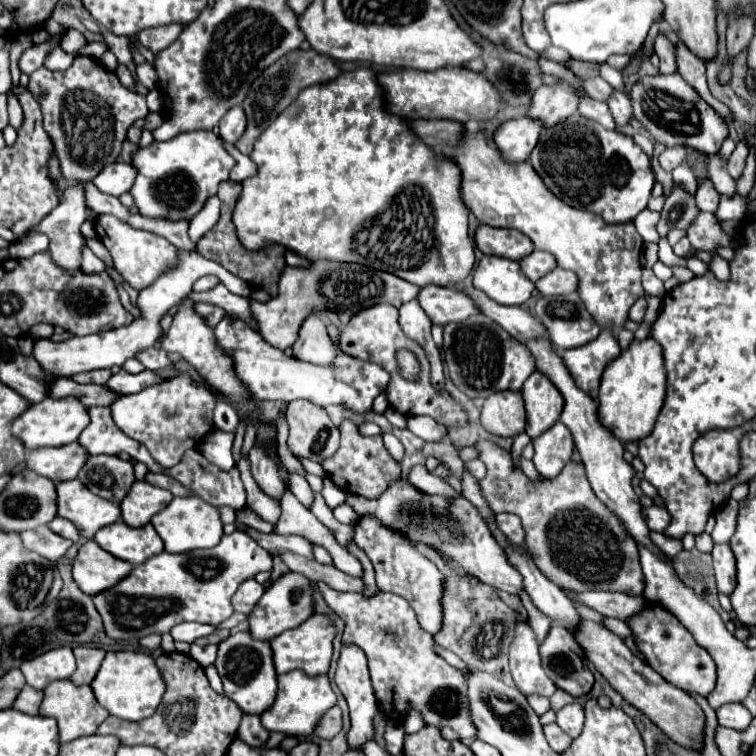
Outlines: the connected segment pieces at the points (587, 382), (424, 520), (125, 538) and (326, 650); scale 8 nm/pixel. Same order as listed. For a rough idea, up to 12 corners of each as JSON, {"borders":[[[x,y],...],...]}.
{"borders":[[[615,334],[563,350],[575,384],[597,400],[601,374],[621,354]],[[397,480],[377,500],[349,494],[411,542],[437,548],[459,574],[519,594],[477,508]],[[117,520],[95,534],[115,558],[141,564],[163,552],[151,524],[129,528]],[[313,614],[273,638],[277,674],[327,674],[335,628]]]}

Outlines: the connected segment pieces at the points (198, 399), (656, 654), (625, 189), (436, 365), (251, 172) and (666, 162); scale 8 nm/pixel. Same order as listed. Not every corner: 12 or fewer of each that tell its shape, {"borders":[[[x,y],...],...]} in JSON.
{"borders":[[[189,376],[113,402],[113,422],[163,468],[211,430]],[[649,604],[629,626],[647,664],[707,696],[713,658],[673,614]],[[581,114],[529,162],[573,208],[631,222],[653,188],[633,138]],[[417,298],[399,308],[405,336],[427,352],[431,384],[445,390],[443,362],[429,316]],[[233,144],[225,148],[237,160],[231,180],[243,182],[257,174],[257,166],[249,156],[241,154]],[[665,148],[659,156],[663,170],[671,172],[679,164],[691,162],[683,148]]]}

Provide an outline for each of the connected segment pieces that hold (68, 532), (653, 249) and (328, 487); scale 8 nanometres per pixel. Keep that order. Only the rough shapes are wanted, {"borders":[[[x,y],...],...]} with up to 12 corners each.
{"borders":[[[53,518],[47,526],[53,532],[79,540],[79,532],[69,520]],[[645,244],[643,266],[653,268],[657,262],[657,244]],[[329,478],[323,486],[323,498],[329,508],[345,502],[345,492]]]}

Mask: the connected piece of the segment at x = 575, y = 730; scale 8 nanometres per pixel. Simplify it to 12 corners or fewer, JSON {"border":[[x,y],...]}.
{"border":[[581,702],[563,706],[557,724],[571,738],[581,734],[585,708]]}

